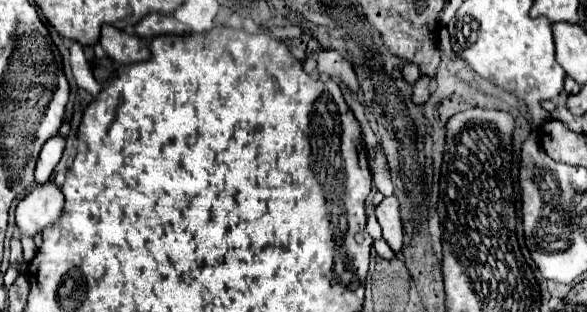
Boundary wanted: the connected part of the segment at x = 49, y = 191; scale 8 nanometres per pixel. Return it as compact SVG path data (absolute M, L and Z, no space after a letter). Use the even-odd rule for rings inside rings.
M54 182L34 186L16 206L16 226L22 236L34 238L62 216L64 196Z

